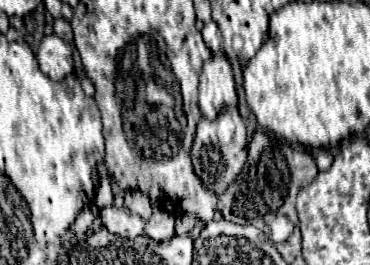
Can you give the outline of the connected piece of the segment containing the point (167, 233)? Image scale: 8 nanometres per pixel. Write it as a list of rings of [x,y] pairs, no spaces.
[[[156,211],[146,221],[144,233],[154,241],[166,241],[174,237],[174,215],[168,211]]]

